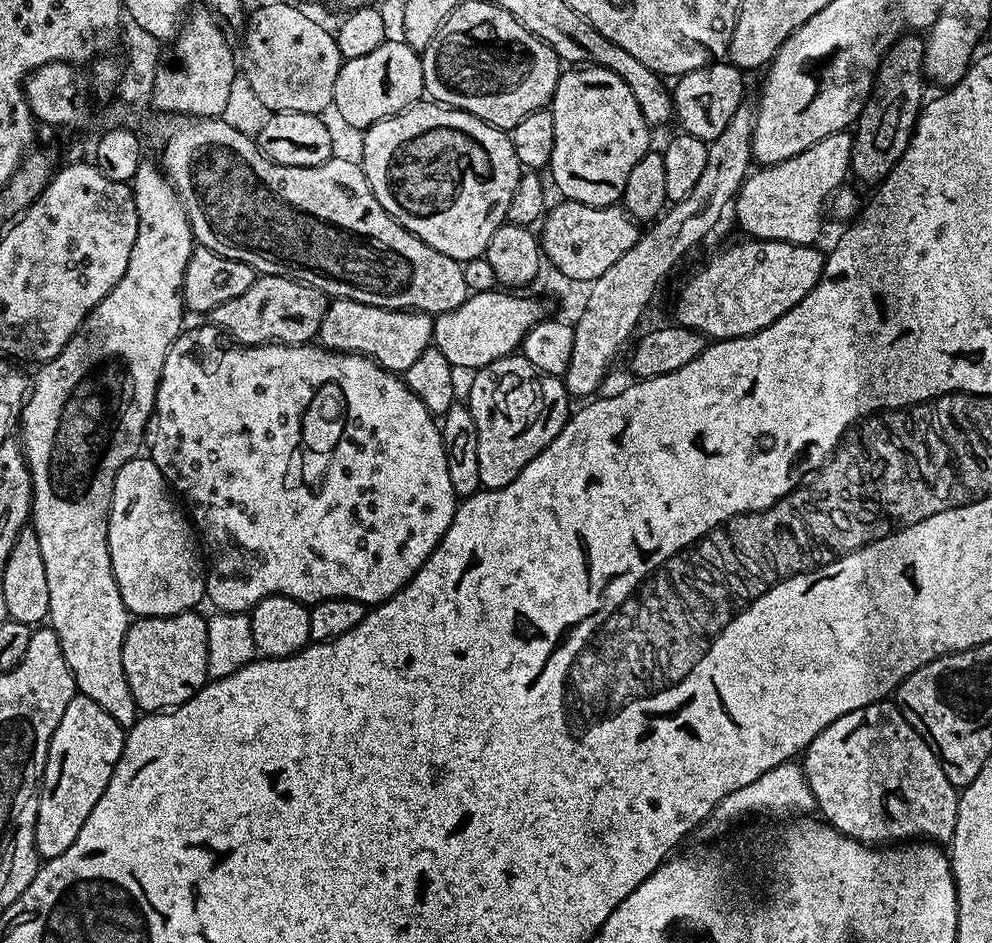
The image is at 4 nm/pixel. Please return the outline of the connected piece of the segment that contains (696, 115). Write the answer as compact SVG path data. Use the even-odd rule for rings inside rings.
M713 62L704 68L686 72L675 81L672 93L672 110L675 123L680 123L687 135L711 142L726 130L734 110L746 99L744 92L745 73L731 62Z

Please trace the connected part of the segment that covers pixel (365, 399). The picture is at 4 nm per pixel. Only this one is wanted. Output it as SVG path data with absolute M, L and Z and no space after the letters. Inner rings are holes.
M205 322L201 328L190 328L191 327L181 331L166 354L166 362L162 366L162 374L160 375L158 390L156 391L156 401L152 407L152 418L148 422L146 452L154 462L154 466L158 466L158 470L162 470L162 474L168 480L169 485L179 493L182 500L182 495L184 495L185 501L183 500L183 503L190 513L190 519L193 525L198 529L203 543L205 545L208 543L209 546L212 547L212 560L210 556L210 563L206 568L207 603L212 603L214 606L213 609L215 609L216 612L243 613L247 613L259 600L267 596L289 596L290 598L299 600L300 603L305 606L311 606L323 600L329 600L330 598L350 598L351 600L362 602L366 606L375 606L383 600L391 598L399 588L406 587L410 582L410 578L414 578L414 574L426 562L426 558L430 558L430 554L446 534L446 530L450 526L450 522L454 518L458 507L456 491L454 490L454 486L450 486L448 455L442 442L440 424L434 419L432 413L426 410L423 402L408 389L408 385L404 383L403 379L401 379L397 373L387 372L383 366L377 364L376 361L370 359L369 356L362 356L355 352L333 352L323 346L317 346L312 342L307 344L238 344L226 338L225 333L211 322Z

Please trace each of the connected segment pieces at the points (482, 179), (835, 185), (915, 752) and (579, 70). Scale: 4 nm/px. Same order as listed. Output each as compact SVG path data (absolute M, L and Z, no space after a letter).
M417 102L410 108L405 108L397 116L386 118L382 122L372 124L363 129L364 149L361 150L359 159L362 161L364 176L368 180L370 190L374 198L378 198L380 205L395 218L398 223L404 227L407 232L413 232L426 246L446 254L450 258L467 262L469 260L483 257L488 250L490 238L494 238L494 230L498 230L500 225L508 219L510 210L510 198L514 198L514 190L518 186L522 175L522 166L518 162L518 154L514 154L511 135L503 128L495 128L486 122L482 122L476 116L469 112L459 112L457 108L446 108L442 104L435 102Z
M848 130L826 134L822 142L814 142L814 146L802 150L802 154L794 154L794 158L749 171L734 201L736 220L745 237L815 245L826 202L847 181L844 179L849 179L852 138L853 133Z
M887 699L862 706L834 718L802 753L804 777L816 799L819 815L843 836L861 840L863 844L888 846L893 842L912 842L923 838L928 842L948 842L958 822L958 789L942 774L934 750L922 742L918 730L906 722L895 703Z
M572 66L561 71L560 81L550 101L550 111L554 118L554 150L550 173L556 188L563 199L582 202L586 206L605 208L617 203L626 190L626 178L630 178L630 170L634 170L634 162L638 162L650 151L648 132L650 126L646 118L642 118L642 110L638 110L638 98L614 74L605 68L591 66Z

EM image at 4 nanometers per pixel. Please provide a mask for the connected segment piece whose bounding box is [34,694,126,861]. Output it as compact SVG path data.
M78 694L70 706L66 706L66 714L62 714L62 722L58 722L48 743L44 778L40 782L34 842L41 861L58 858L58 854L78 838L82 822L90 818L90 810L94 810L98 798L102 798L114 774L124 749L125 735L125 729L89 696Z

